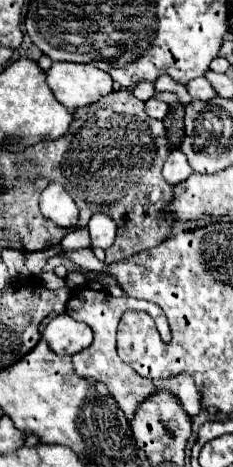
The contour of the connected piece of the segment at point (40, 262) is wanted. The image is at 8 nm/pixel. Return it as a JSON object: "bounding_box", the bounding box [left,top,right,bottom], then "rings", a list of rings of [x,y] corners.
{"bounding_box":[25,245,61,275],"rings":[[[59,245],[51,247],[47,251],[41,251],[41,253],[25,253],[25,265],[33,275],[39,275],[39,273],[43,273],[43,269],[47,265],[47,259],[51,259],[55,255],[61,255],[61,247]]]}

